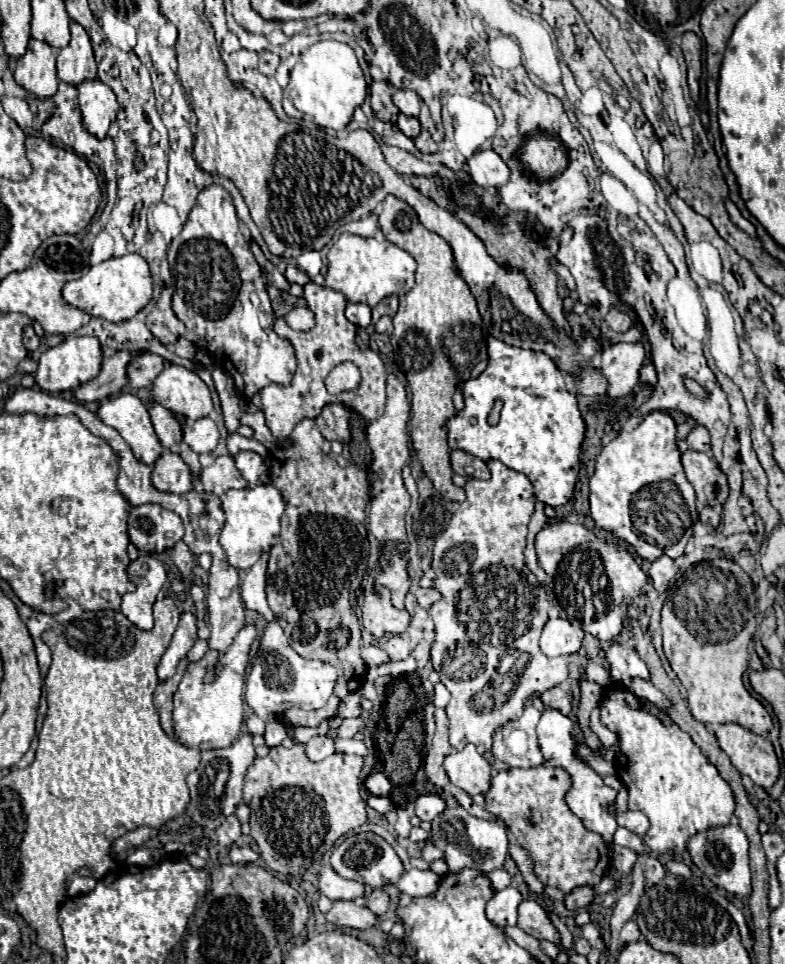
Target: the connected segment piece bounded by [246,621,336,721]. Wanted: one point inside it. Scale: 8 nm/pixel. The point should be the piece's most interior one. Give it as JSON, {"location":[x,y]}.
{"location":[279,678]}

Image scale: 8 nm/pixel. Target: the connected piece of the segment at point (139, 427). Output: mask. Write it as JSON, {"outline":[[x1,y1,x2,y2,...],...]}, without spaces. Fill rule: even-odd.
{"outline":[[120,393,118,397,106,399,96,415,124,437,138,461,150,465,162,455,164,447,152,429,150,413,132,393]]}

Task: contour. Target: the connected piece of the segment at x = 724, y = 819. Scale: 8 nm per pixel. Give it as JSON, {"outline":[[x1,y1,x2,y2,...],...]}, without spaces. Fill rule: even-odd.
{"outline":[[618,687,618,693,610,693,600,701,600,721,618,735,620,755,616,755,616,775,628,787,630,799,628,805,632,811,642,811,650,819,650,829,644,835,644,843,658,853,682,853,686,849,686,841,690,835,714,829,730,823,734,813,734,797,728,783,718,775,716,767,700,753,688,733,680,729,666,729,662,721,648,711,642,709,640,699]]}

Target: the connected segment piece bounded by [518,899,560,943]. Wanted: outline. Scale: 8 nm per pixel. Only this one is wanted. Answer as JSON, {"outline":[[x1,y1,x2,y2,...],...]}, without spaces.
{"outline":[[524,899,524,903,520,903,520,911,518,911,518,927,522,931,526,931,528,935,536,937,536,939,548,939,552,943,560,943,558,931,554,929,554,925,550,923,546,911,536,903,536,901,528,901]]}

